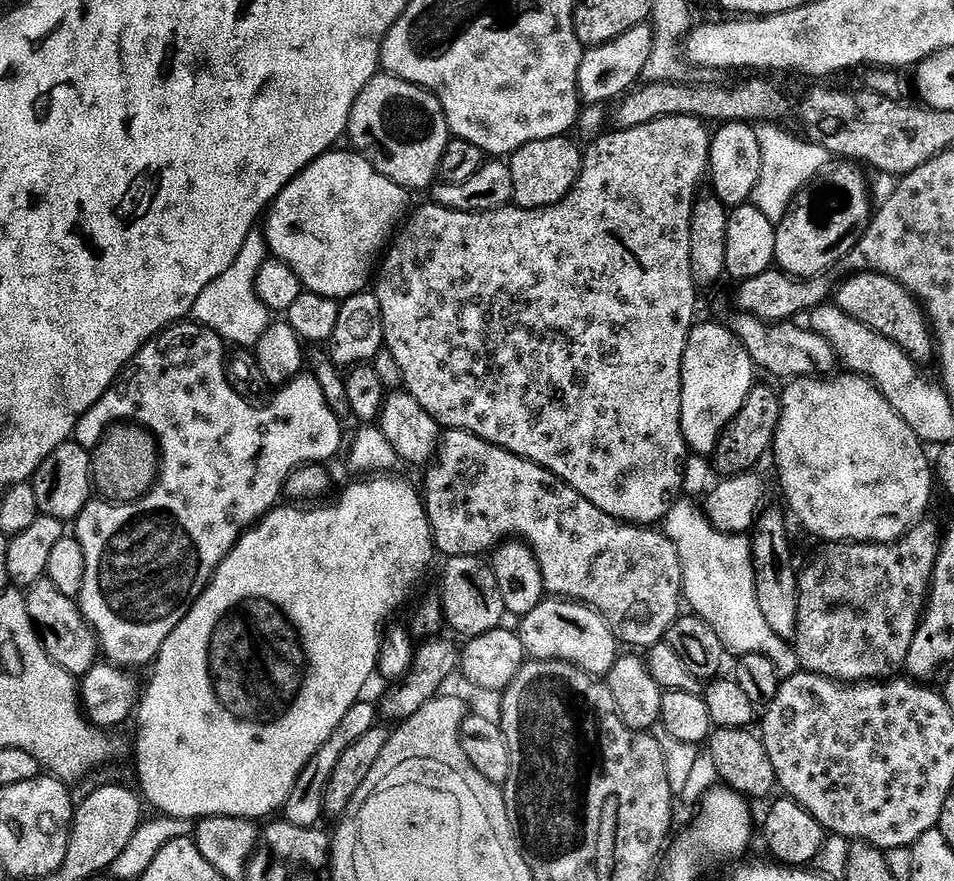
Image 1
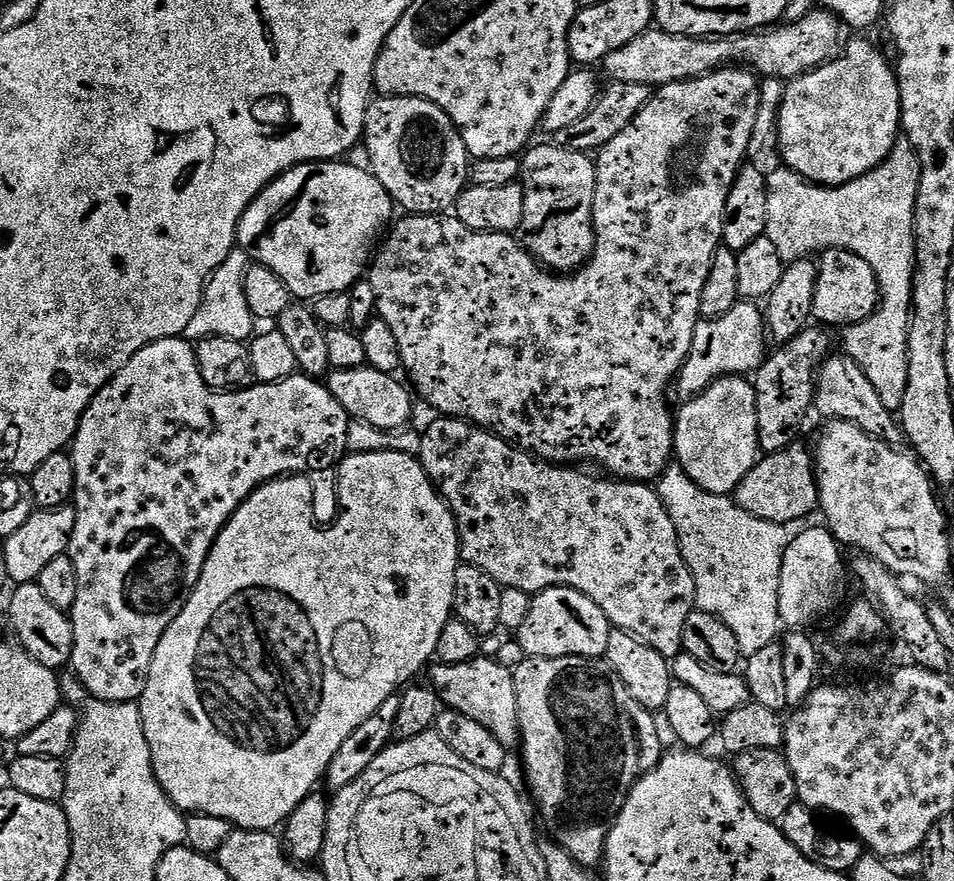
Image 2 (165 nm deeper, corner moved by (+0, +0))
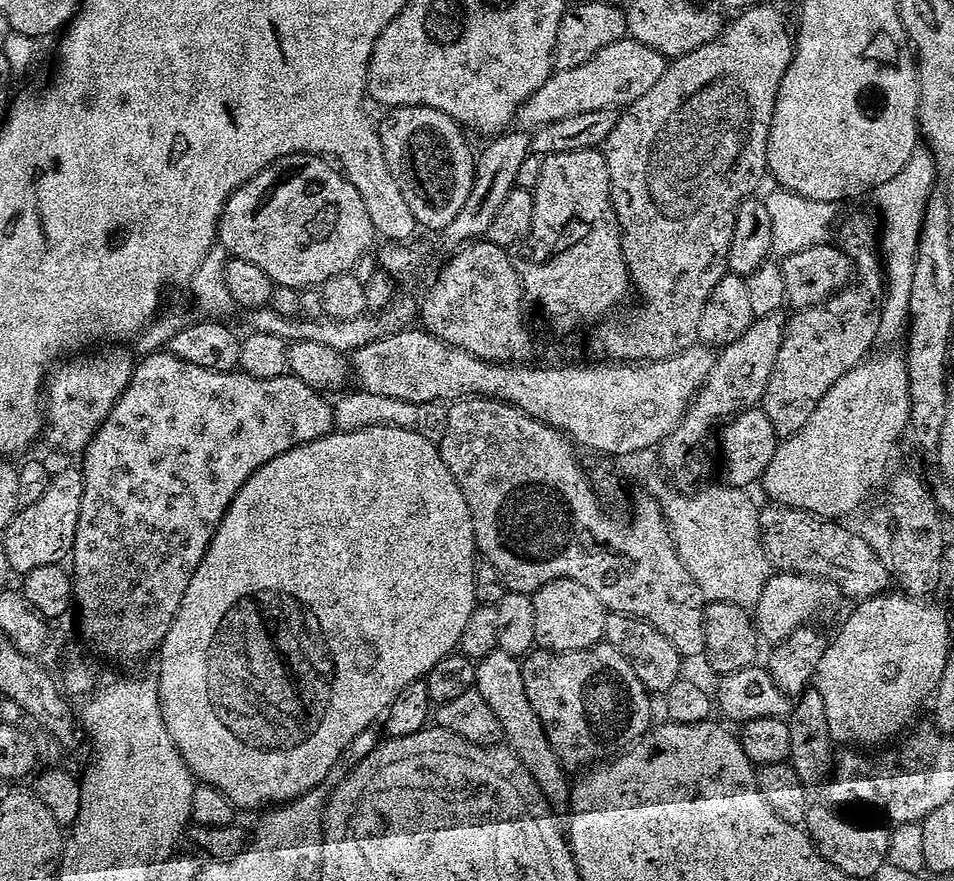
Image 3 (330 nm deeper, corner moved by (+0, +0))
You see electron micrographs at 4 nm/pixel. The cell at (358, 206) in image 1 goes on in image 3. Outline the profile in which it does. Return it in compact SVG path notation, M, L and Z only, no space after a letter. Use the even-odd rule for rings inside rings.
M297 154L272 164L228 199L218 240L229 257L262 266L273 285L303 290L319 289L330 278L351 273L354 262L371 249L368 247L374 241L374 233L370 214L356 187L327 159Z

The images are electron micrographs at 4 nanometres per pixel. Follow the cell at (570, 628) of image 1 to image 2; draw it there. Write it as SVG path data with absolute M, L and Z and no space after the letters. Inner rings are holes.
M548 588L532 596L530 614L526 622L518 629L518 641L527 657L545 656L562 658L563 656L603 657L608 651L608 639L614 631L606 614L594 606L586 594L573 588Z

